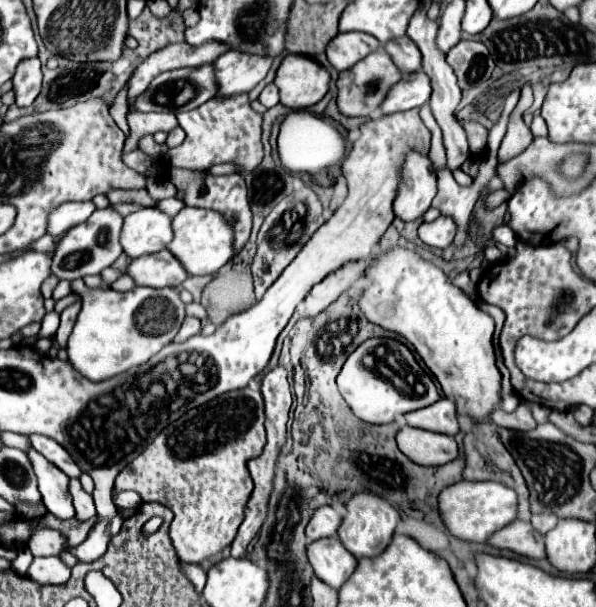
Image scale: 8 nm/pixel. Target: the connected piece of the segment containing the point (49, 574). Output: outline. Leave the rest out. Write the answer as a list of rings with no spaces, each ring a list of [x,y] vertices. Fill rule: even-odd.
[[[33,557],[27,577],[37,579],[41,583],[67,583],[71,577],[71,569],[65,567],[57,557]]]

